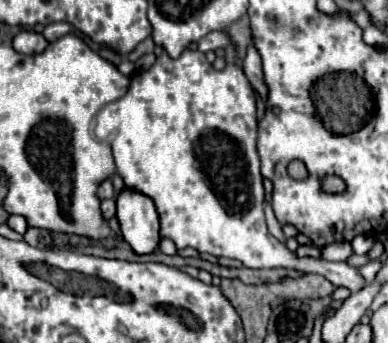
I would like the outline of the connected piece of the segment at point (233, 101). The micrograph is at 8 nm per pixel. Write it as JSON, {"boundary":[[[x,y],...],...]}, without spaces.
{"boundary":[[[230,42],[226,46],[224,70],[214,70],[200,50],[186,48],[178,58],[170,58],[162,52],[148,70],[132,74],[128,92],[120,100],[98,112],[94,132],[98,140],[110,142],[116,170],[124,184],[154,200],[160,218],[160,236],[174,240],[178,250],[192,246],[198,252],[236,258],[248,268],[282,266],[322,274],[332,284],[358,292],[368,284],[358,268],[348,266],[346,262],[296,258],[296,254],[268,234],[264,222],[264,178],[260,174],[260,158],[256,152],[256,126],[256,96],[238,62],[236,44]]]}

